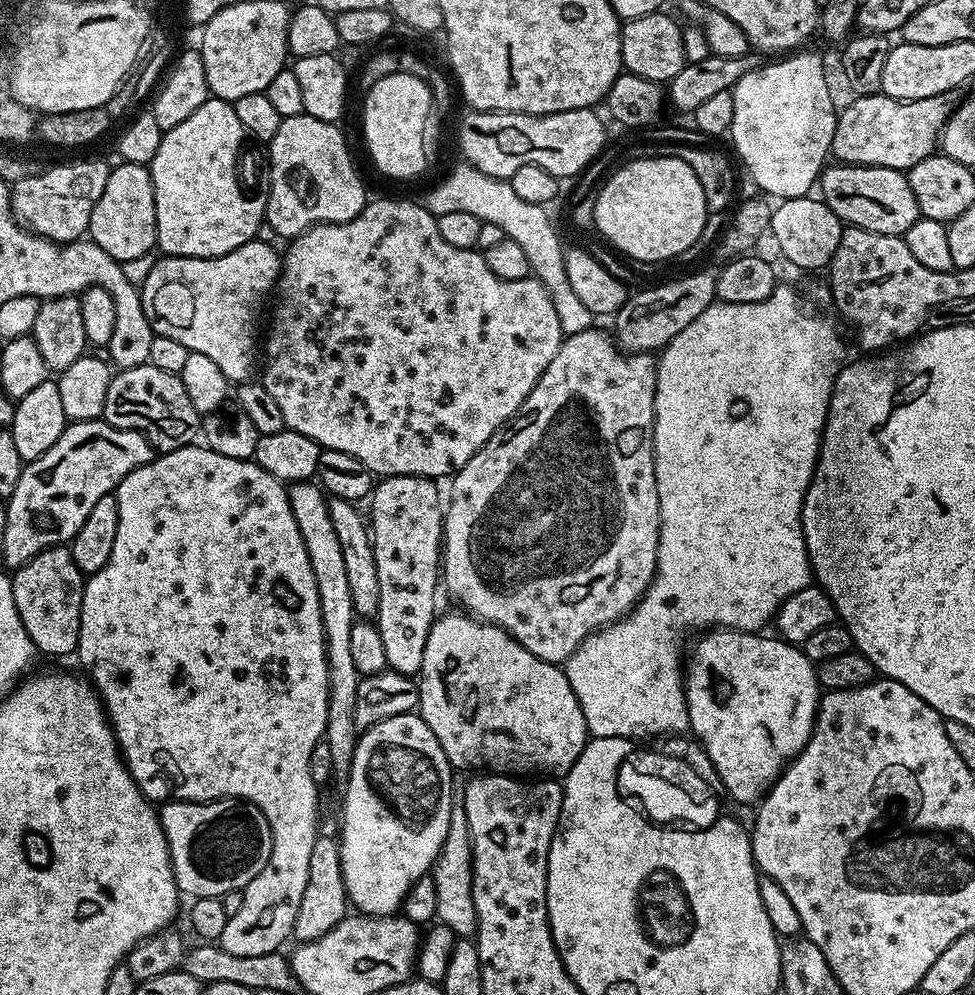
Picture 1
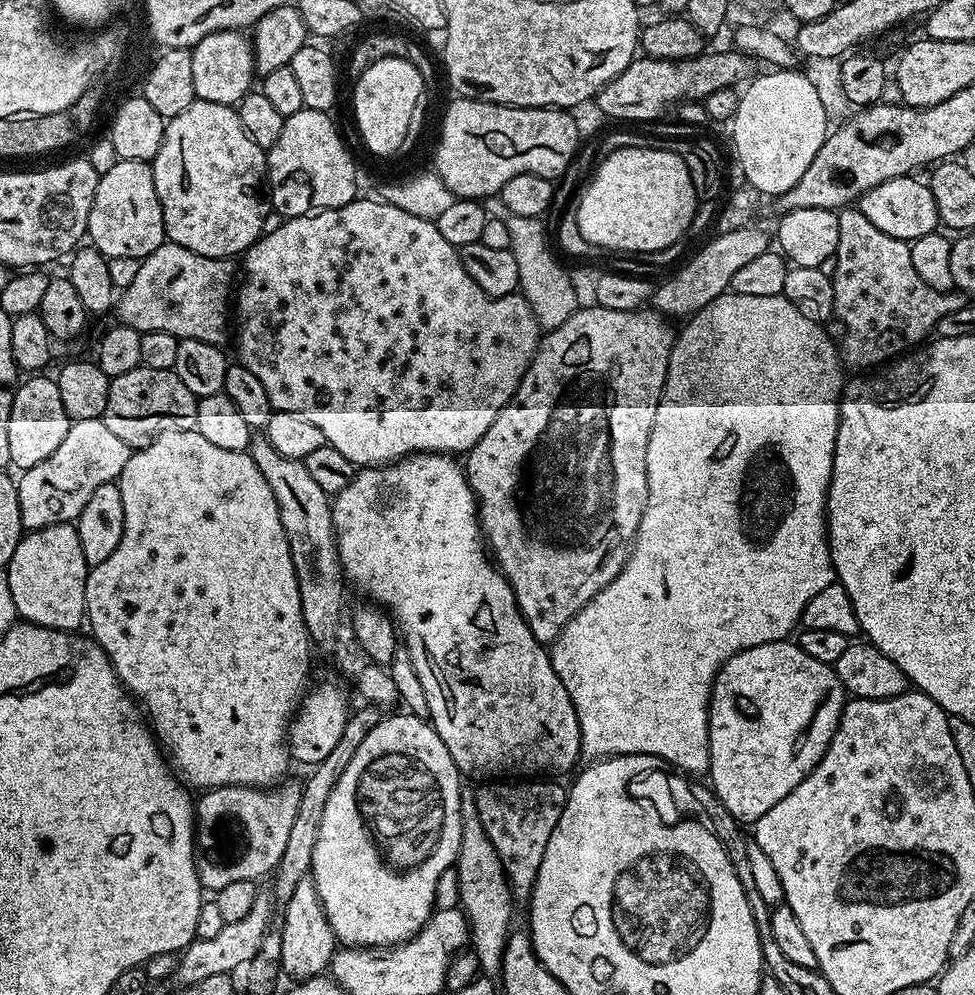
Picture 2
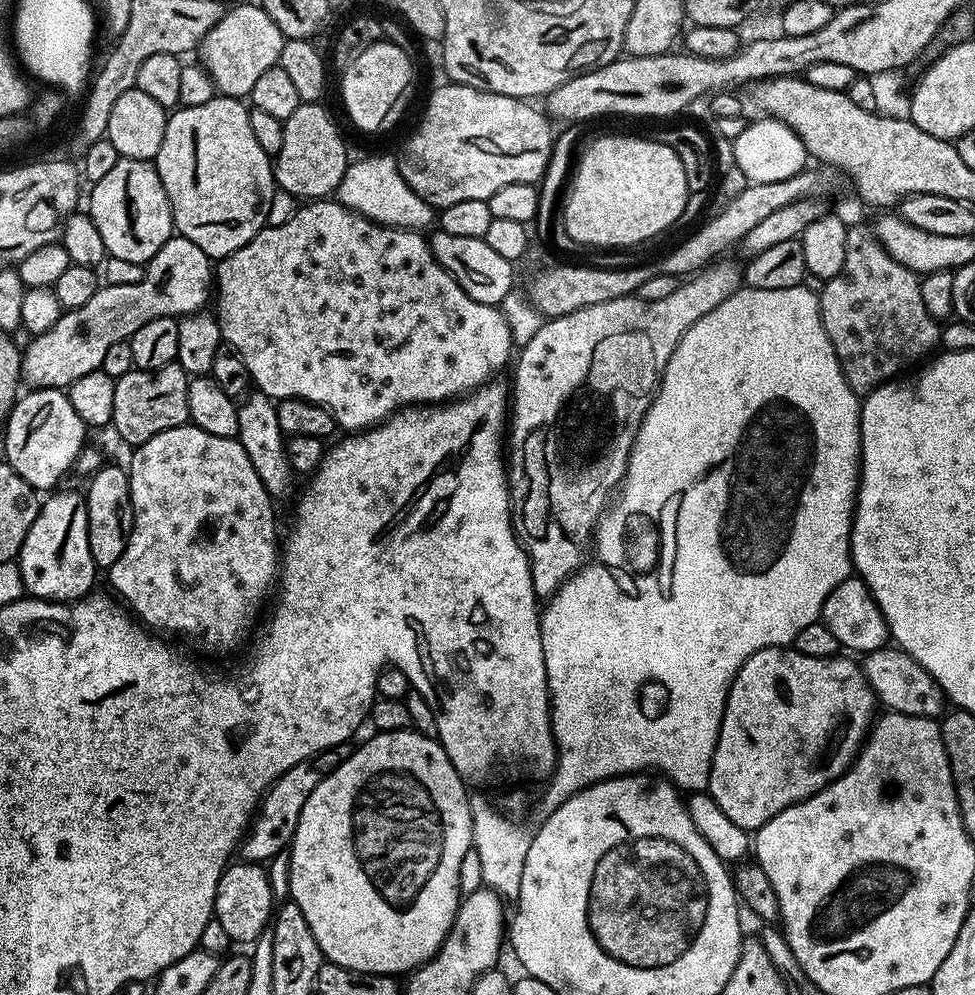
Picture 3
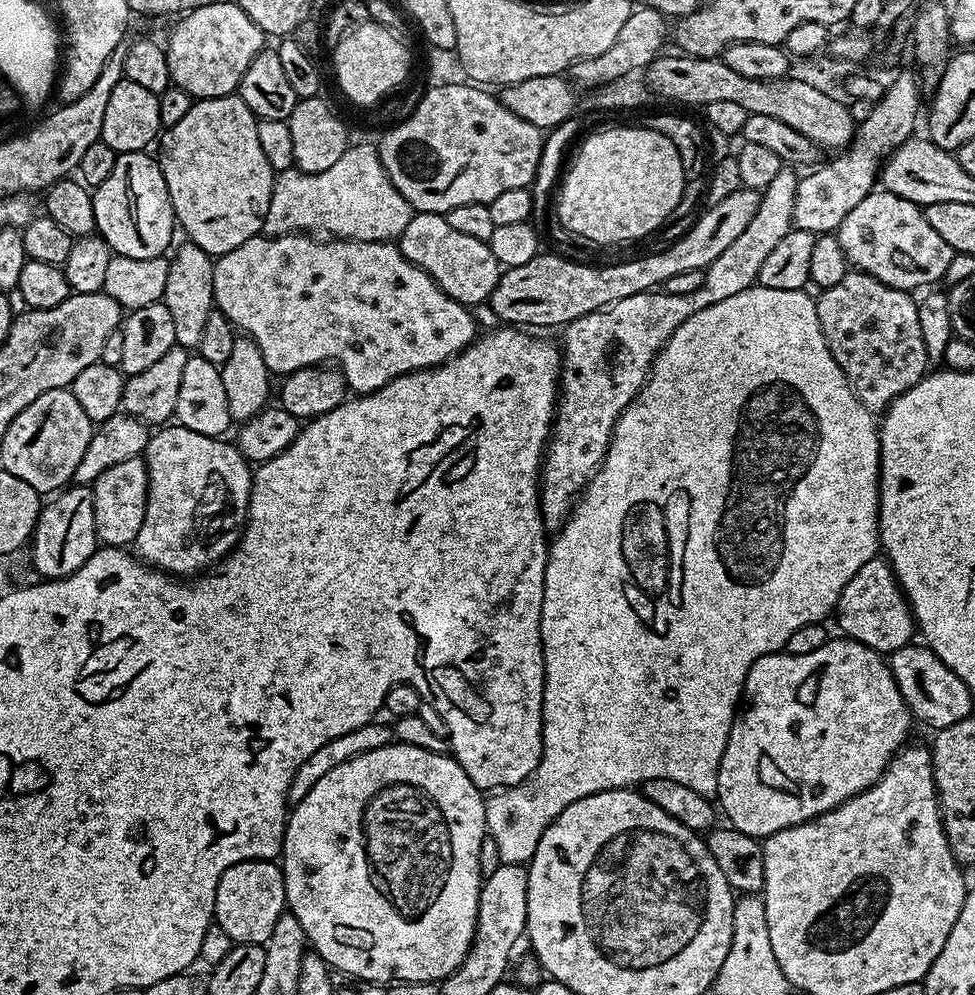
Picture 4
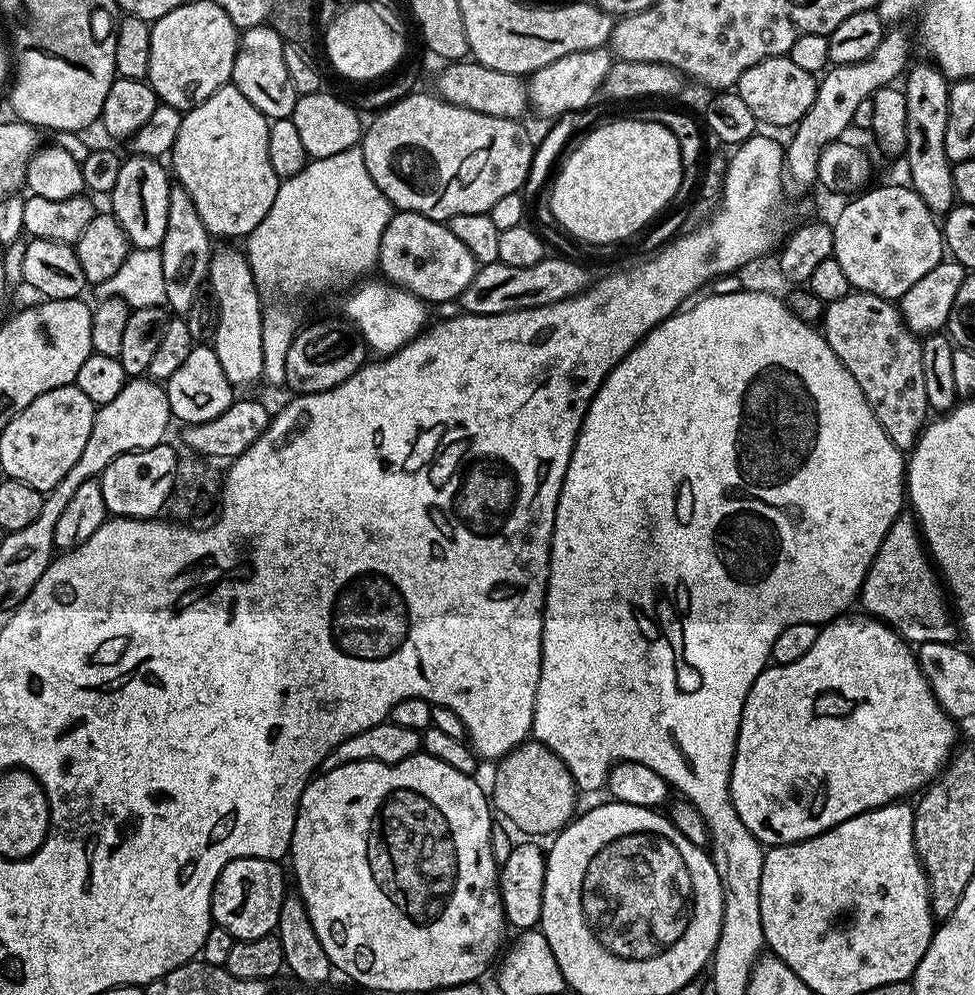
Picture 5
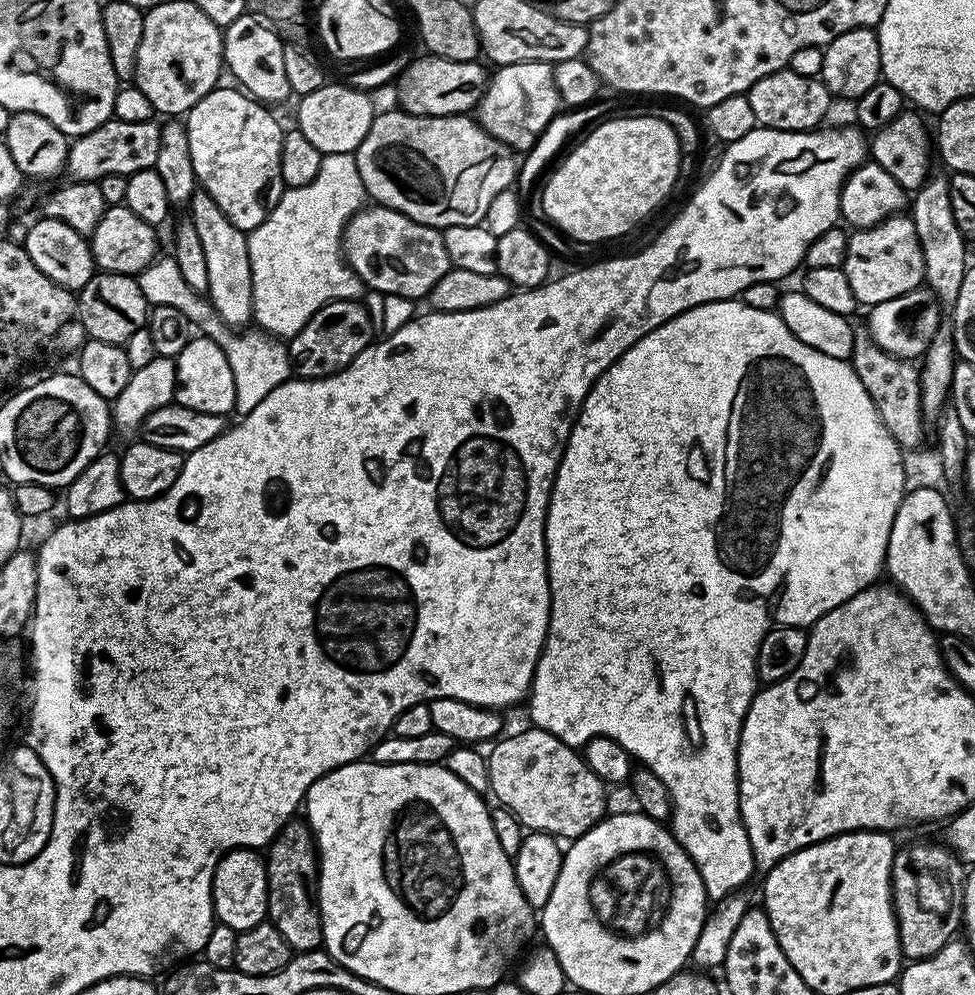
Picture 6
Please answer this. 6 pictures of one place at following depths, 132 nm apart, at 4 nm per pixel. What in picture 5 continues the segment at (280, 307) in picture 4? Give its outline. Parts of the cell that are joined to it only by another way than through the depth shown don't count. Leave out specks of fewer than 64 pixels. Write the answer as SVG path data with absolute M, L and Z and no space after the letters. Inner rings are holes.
M372 278L361 279L353 287L357 288L345 298L344 312L348 315L345 317L371 351L373 348L381 357L391 356L403 344L408 344L425 331L429 323L430 308L425 301L418 299L413 292L408 292L405 288L397 288L383 278L368 279Z

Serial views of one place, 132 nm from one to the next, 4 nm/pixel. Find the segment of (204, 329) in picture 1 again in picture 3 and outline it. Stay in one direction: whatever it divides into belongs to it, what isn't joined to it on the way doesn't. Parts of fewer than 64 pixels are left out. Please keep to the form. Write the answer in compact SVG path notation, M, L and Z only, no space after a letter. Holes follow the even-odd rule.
M174 234L154 254L154 258L149 260L144 268L144 276L138 282L130 282L126 286L100 286L96 293L86 302L77 308L70 308L61 311L58 319L44 332L37 332L31 337L28 349L24 348L20 357L20 371L23 379L29 380L29 385L36 388L59 388L67 389L69 384L78 382L82 374L90 374L97 371L106 356L106 350L118 342L127 340L138 330L138 326L146 326L159 316L170 316L179 318L190 316L193 312L201 311L205 307L204 303L209 303L210 293L214 288L214 264L213 261L190 238Z

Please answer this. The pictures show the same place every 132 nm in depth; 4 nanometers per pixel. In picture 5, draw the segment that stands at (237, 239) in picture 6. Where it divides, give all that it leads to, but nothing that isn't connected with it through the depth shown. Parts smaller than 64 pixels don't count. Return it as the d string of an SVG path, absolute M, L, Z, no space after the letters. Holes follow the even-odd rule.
M217 247L208 267L207 287L218 306L218 330L210 346L218 354L226 378L234 386L252 384L263 377L262 370L262 322L265 305L260 304L262 293L256 287L256 279L250 270L250 262L243 251L236 248Z

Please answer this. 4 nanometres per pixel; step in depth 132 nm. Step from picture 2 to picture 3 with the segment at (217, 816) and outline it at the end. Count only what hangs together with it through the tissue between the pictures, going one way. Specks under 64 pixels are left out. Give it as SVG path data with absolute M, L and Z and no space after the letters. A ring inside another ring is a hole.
M351 743L339 744L320 752L311 760L298 762L298 766L290 766L286 774L278 777L267 792L264 793L260 807L256 809L256 815L242 841L238 852L245 861L267 862L273 860L279 852L285 851L292 843L292 835L296 833L298 818L302 814L302 806L306 806L306 798L318 786L322 777L329 776L346 758L350 758L354 748Z

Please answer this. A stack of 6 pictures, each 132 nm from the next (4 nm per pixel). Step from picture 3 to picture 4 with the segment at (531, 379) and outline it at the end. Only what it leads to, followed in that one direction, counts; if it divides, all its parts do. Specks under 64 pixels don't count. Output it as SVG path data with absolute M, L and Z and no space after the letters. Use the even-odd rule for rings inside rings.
M788 166L777 167L774 178L760 192L758 214L750 218L750 226L742 230L742 235L704 269L704 281L694 294L670 294L663 290L630 294L630 298L586 314L563 329L556 418L540 469L540 513L544 515L545 529L558 530L568 521L580 493L604 462L618 418L640 393L656 355L674 330L698 310L734 298L734 294L742 294L742 290L759 281L762 262L794 227L794 194L800 176L791 171Z

